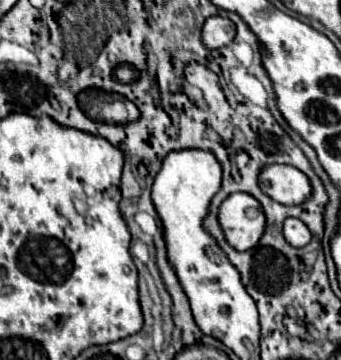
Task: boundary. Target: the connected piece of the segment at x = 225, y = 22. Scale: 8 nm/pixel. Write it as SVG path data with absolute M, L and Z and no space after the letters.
M222 16L206 18L200 38L202 38L202 44L208 50L222 48L222 46L226 46L228 42L234 40L234 24L228 18L222 18Z

